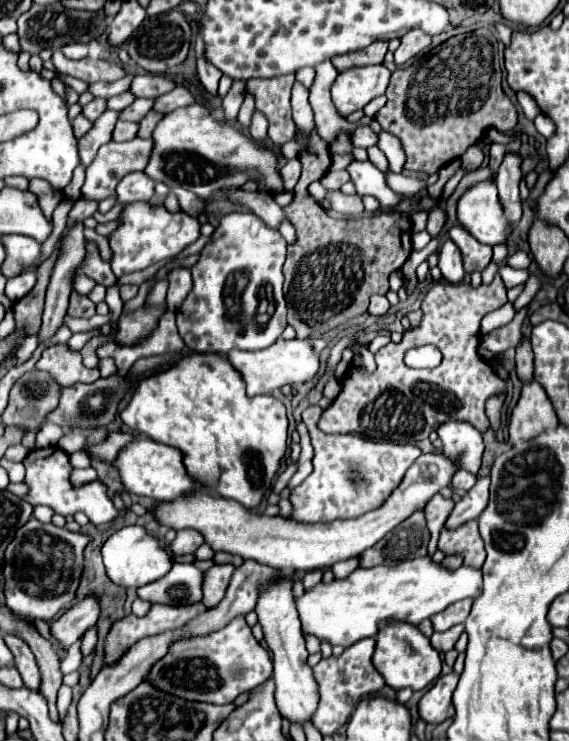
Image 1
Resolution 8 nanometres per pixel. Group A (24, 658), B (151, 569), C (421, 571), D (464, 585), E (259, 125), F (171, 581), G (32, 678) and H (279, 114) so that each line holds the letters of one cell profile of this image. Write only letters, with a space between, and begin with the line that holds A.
A G
B
C D
E
F
H

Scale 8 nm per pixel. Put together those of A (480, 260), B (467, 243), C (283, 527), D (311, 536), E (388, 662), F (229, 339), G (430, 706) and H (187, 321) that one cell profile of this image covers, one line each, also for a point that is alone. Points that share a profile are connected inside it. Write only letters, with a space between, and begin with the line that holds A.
A B
C D
E
F H
G

